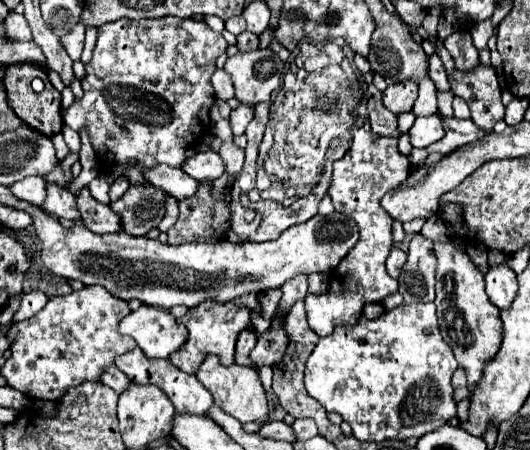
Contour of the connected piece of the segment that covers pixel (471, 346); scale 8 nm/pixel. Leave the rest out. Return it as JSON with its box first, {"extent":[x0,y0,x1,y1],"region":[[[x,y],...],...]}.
{"extent":[433,240,501,392],"region":[[[451,240],[445,244],[435,244],[433,252],[437,256],[437,320],[443,340],[453,348],[457,362],[467,372],[467,386],[473,392],[481,380],[485,364],[497,354],[501,346],[501,318],[499,310],[489,302],[485,294],[485,280],[479,268],[473,264],[469,254],[457,248]]]}

